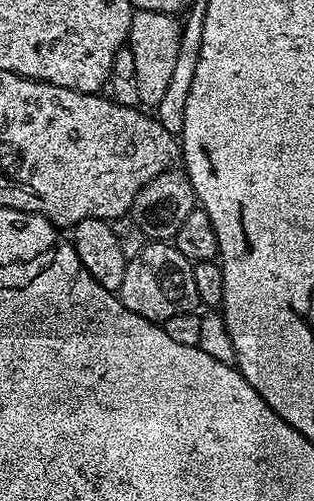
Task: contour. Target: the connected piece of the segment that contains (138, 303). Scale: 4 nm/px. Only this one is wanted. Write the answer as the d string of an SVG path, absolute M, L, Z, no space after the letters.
M166 240L147 243L136 258L127 261L119 298L129 311L143 316L149 322L161 324L168 316L180 316L180 312L197 311L200 303L196 292L196 276L189 258Z

